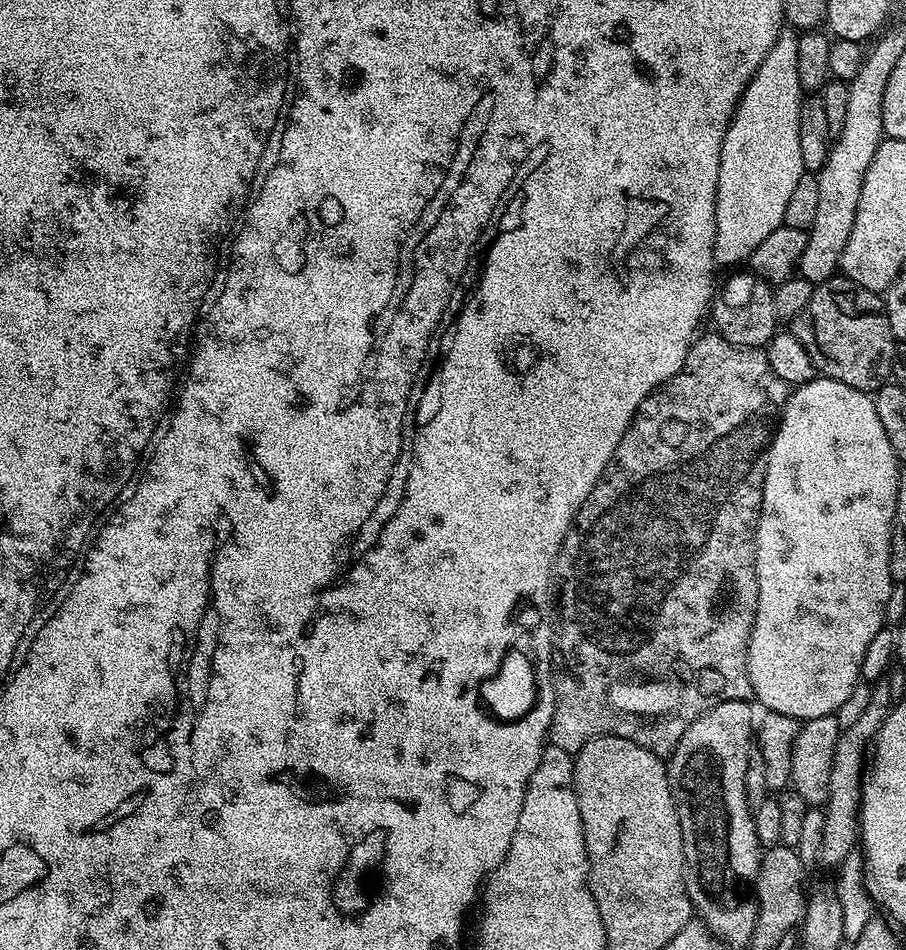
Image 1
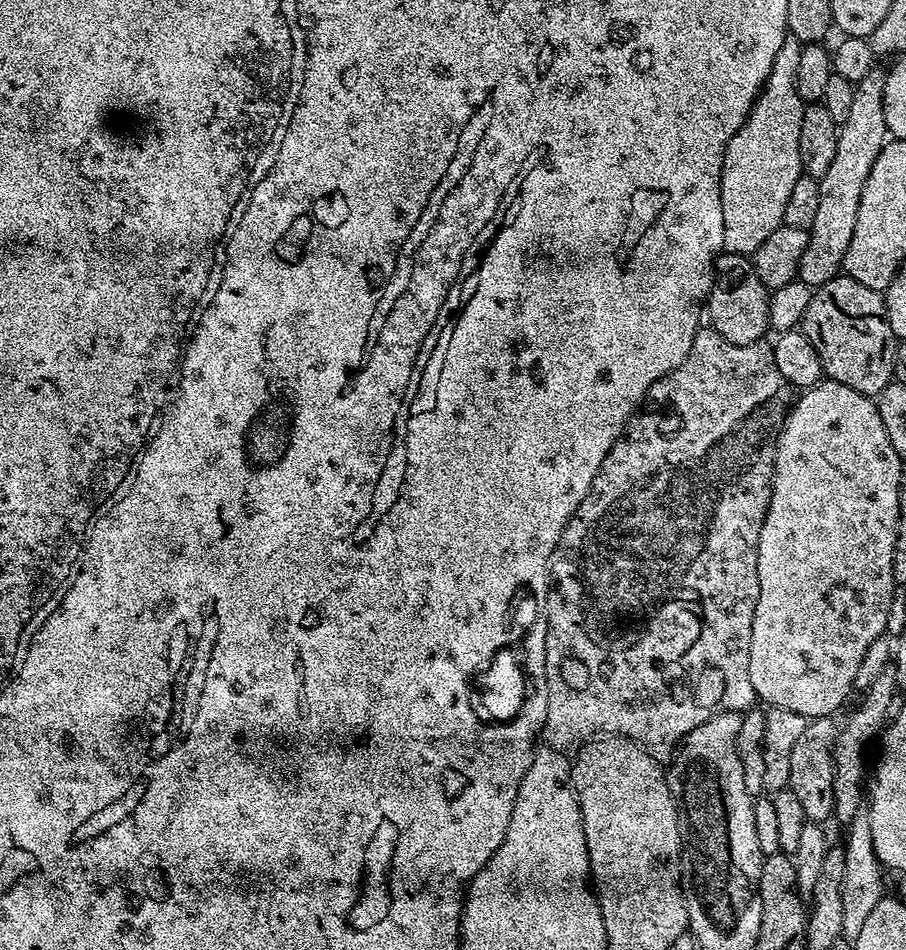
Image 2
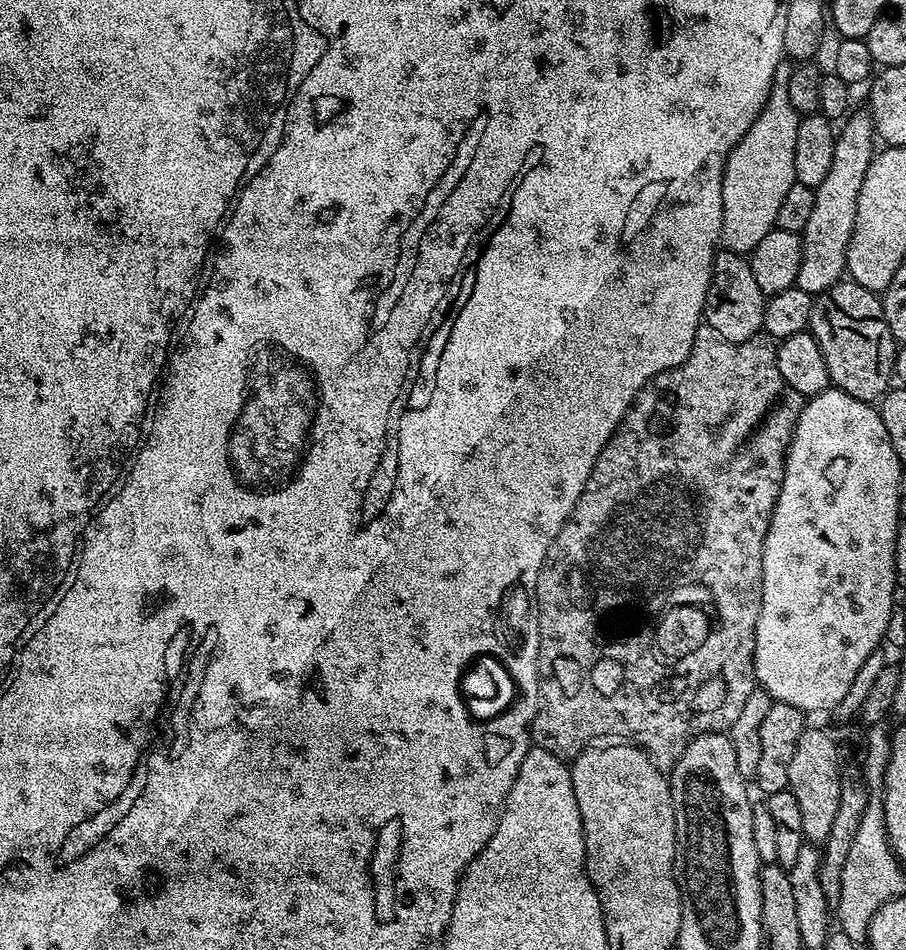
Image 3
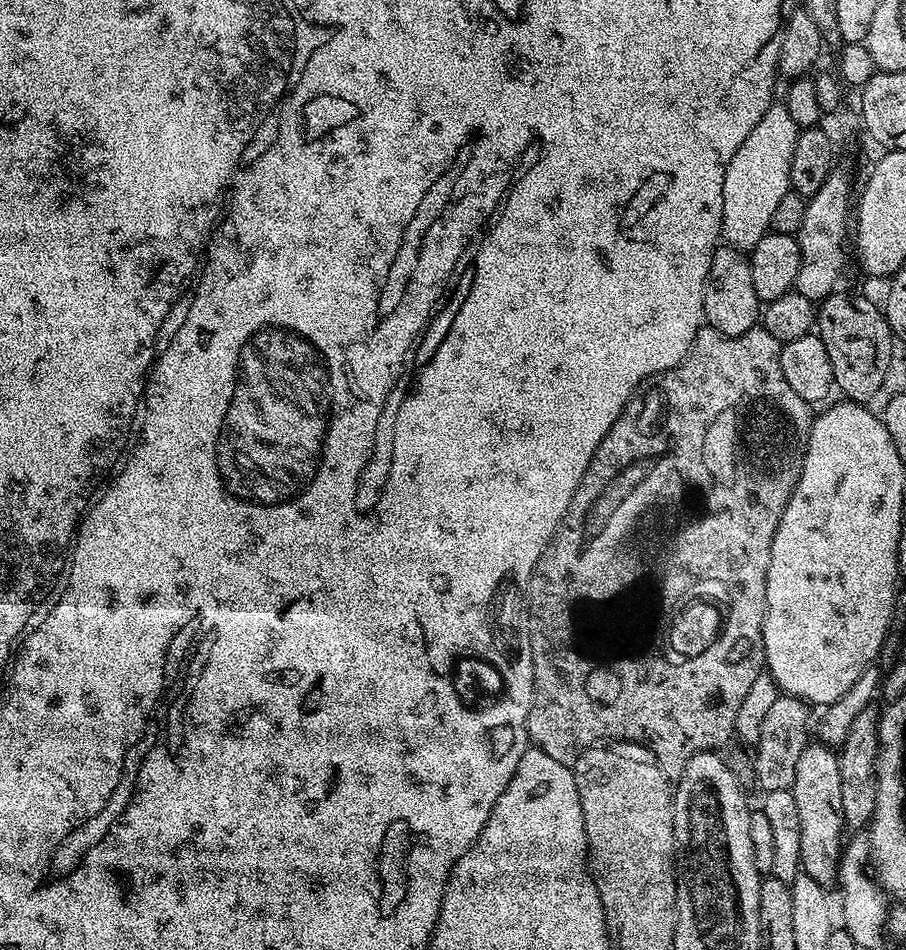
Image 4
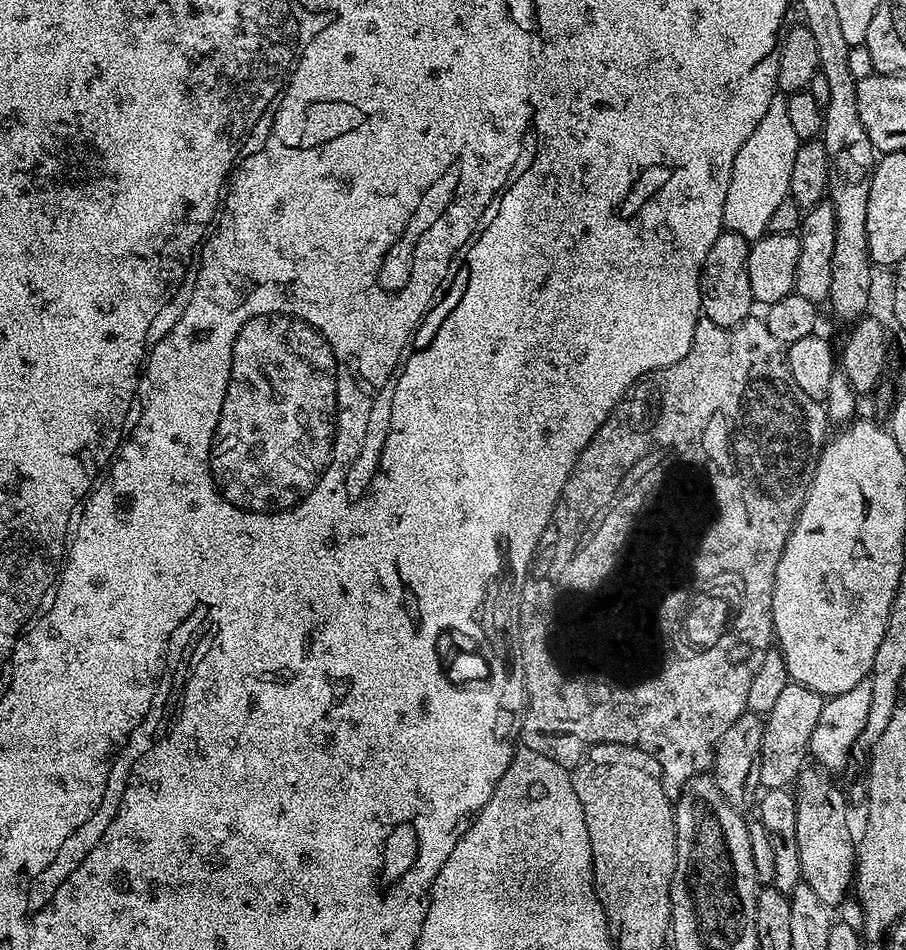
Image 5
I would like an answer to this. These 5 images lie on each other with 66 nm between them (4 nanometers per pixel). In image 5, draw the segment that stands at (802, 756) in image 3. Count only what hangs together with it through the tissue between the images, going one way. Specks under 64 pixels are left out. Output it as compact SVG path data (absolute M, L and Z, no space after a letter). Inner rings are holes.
M805 766L794 785L798 810L798 859L802 861L801 881L822 902L840 904L853 891L856 875L856 844L854 828L848 825L848 804L833 777L819 766Z

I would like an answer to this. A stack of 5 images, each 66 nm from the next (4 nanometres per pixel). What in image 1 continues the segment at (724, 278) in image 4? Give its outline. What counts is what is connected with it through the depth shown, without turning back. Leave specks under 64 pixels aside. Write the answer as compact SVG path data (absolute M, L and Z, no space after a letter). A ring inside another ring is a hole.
M736 270L724 285L715 289L710 305L710 320L716 323L715 331L726 342L739 348L764 348L778 331L774 310L773 285L751 270Z

